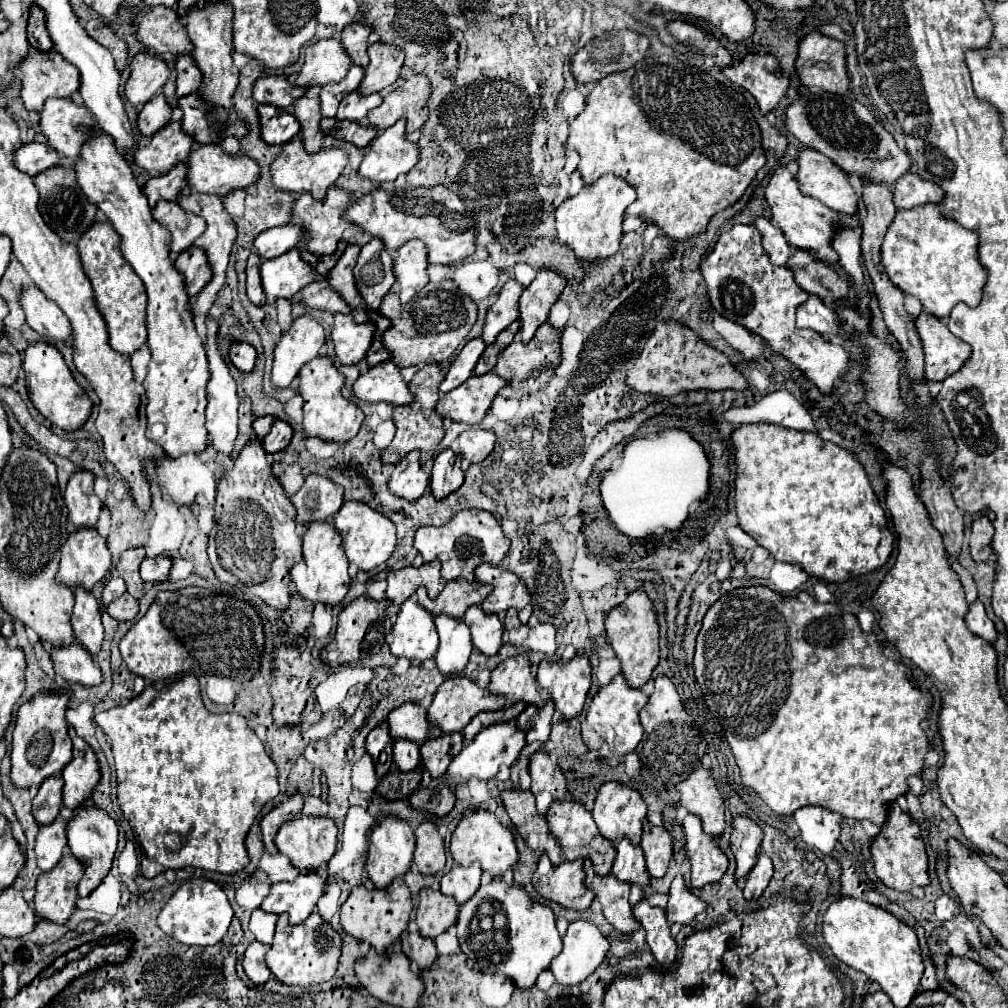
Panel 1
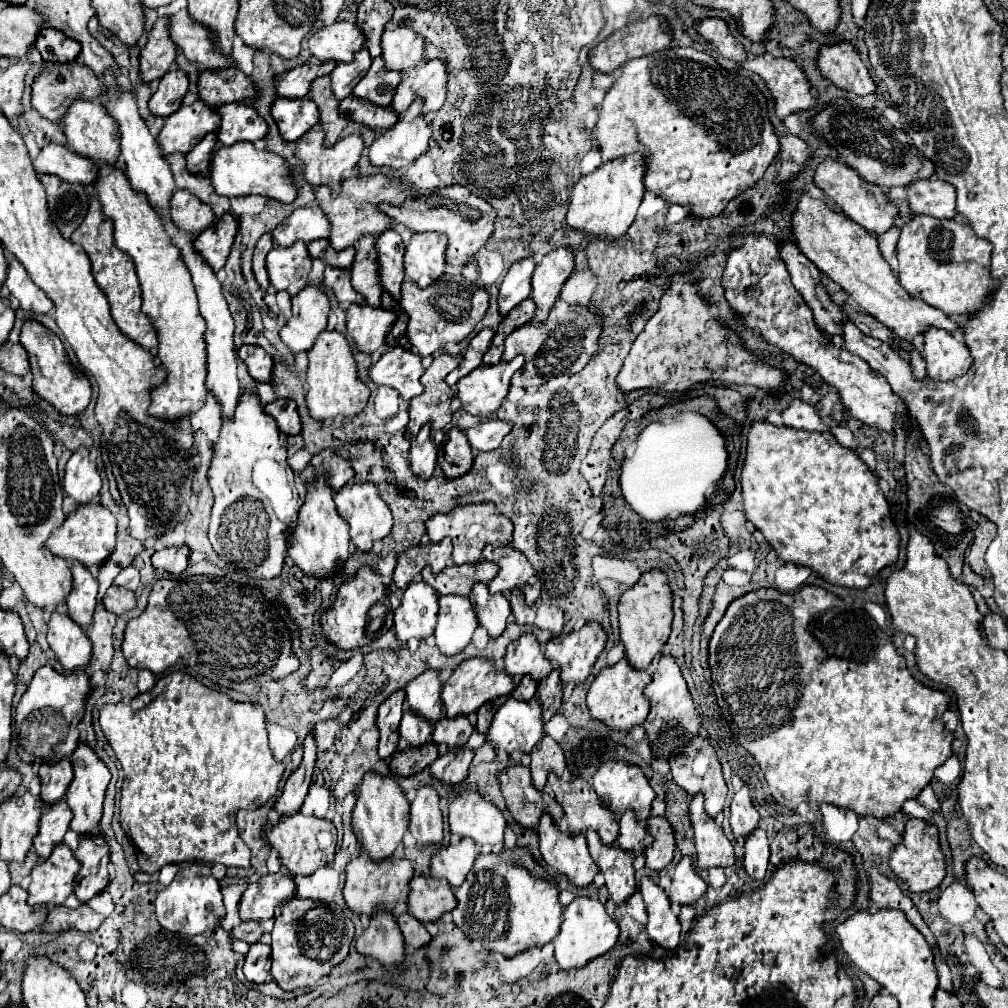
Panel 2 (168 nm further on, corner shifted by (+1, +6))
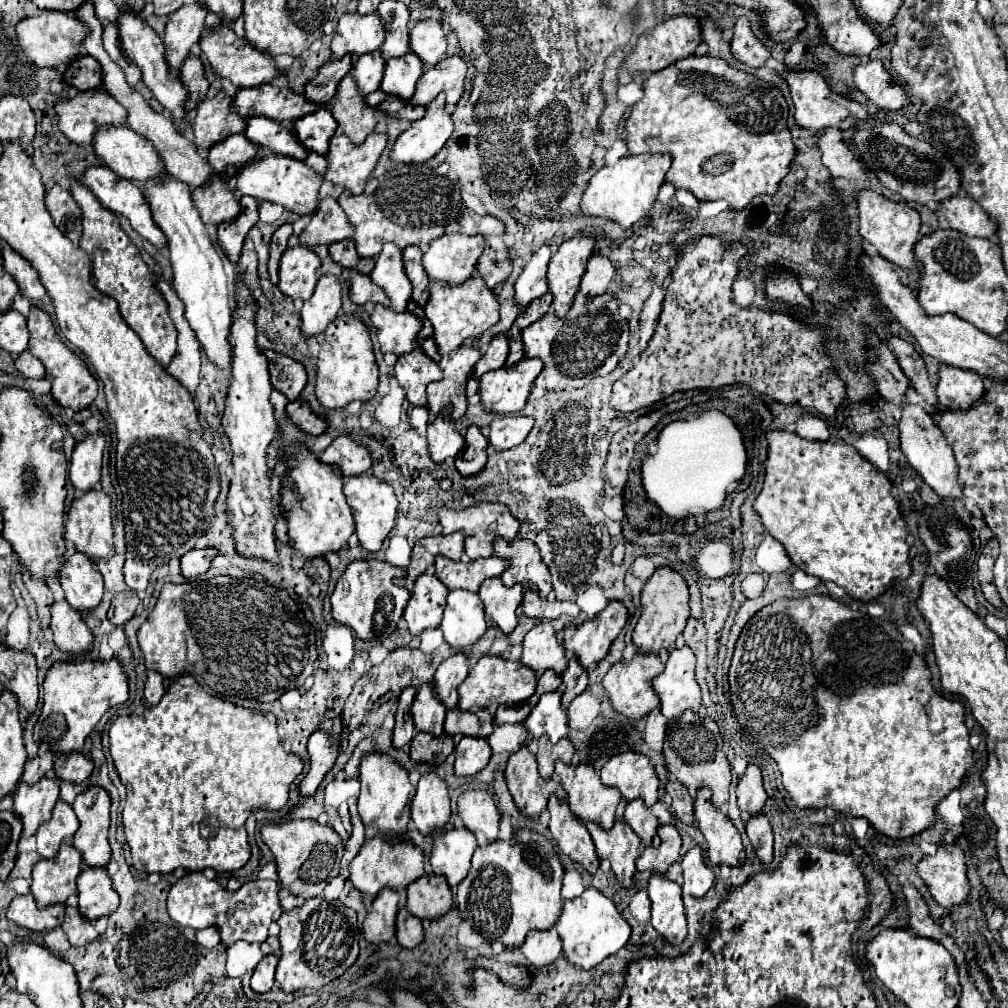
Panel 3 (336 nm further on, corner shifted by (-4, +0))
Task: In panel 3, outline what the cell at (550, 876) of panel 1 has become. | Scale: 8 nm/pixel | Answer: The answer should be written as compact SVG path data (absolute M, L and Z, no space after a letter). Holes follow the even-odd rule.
M550 796L548 812L550 812L548 830L560 852L566 854L570 860L576 860L576 864L584 866L588 874L594 876L598 870L598 856L586 826L570 812L568 804L566 802L560 804L556 796Z

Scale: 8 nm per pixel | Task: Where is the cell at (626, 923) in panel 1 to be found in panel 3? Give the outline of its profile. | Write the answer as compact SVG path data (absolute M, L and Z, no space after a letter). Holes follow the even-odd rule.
M622 818L616 820L614 828L608 832L594 822L588 822L586 828L592 834L598 858L610 864L612 872L616 874L616 882L622 888L630 888L634 884L640 838L626 826Z

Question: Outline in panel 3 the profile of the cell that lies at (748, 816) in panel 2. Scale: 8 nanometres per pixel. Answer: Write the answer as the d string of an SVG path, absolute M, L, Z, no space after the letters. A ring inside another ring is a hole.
M754 764L748 766L744 778L736 786L736 794L738 794L738 808L746 810L750 816L756 816L758 812L762 812L766 802L766 792L762 788L762 774L758 766Z

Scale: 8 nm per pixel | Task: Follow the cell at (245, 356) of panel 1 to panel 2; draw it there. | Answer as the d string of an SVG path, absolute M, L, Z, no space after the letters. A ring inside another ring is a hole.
M241 346L239 356L243 358L243 362L249 368L249 374L257 380L257 382L271 382L271 372L273 372L273 358L257 346Z

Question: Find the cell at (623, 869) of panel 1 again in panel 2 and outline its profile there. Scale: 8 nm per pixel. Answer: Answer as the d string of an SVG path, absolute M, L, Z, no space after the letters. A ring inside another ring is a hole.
M625 812L625 816L619 818L619 836L617 844L625 850L641 854L645 850L645 844L649 844L653 838L647 832L647 824L639 822L633 812Z

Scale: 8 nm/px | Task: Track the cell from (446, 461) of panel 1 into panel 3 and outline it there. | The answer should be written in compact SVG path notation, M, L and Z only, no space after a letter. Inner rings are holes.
M470 426L466 436L466 446L456 454L456 470L462 476L472 476L476 472L480 472L486 464L486 448L488 448L488 440L482 436L480 428Z

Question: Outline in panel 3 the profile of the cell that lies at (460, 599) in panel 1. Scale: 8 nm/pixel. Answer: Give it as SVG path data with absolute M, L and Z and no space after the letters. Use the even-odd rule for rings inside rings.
M438 556L436 558L436 578L448 588L448 590L470 590L478 592L480 584L486 578L500 576L502 570L506 570L508 560L504 558L478 558L478 560L458 560L452 562L448 558Z

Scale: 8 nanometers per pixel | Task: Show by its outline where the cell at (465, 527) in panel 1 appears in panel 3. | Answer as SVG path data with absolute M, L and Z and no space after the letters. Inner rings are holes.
M482 502L478 506L468 506L464 510L448 510L442 508L438 512L438 520L442 526L442 534L452 534L452 532L462 532L464 534L464 542L466 542L466 556L470 560L478 560L478 558L488 558L494 554L492 550L492 542L496 536L502 536L504 540L512 542L518 534L520 522L510 514L510 510L502 504L490 504L490 502Z

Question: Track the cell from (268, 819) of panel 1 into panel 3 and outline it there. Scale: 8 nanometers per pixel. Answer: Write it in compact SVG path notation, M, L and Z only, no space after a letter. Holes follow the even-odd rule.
M340 718L322 722L316 732L308 738L308 754L310 754L310 770L300 782L298 790L302 796L312 796L326 776L326 772L332 768L336 756L338 756L338 740L340 740L342 724Z

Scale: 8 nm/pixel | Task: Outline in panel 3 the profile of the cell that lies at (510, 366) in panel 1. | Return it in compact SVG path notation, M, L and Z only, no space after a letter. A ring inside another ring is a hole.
M578 292L564 318L546 314L524 328L522 344L526 358L542 358L544 362L542 374L534 380L534 386L546 390L574 390L596 376L610 374L616 368L618 358L628 348L628 322L618 314L618 302L612 296L602 294L586 298ZM566 382L572 386L566 386Z

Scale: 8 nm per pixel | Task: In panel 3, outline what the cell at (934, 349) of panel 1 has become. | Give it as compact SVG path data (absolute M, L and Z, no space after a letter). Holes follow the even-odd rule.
M940 364L936 394L946 408L968 408L984 394L984 380L972 370L954 370Z

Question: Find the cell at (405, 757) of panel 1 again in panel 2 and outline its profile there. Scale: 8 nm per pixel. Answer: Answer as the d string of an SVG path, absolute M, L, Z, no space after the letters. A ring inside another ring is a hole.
M407 708L403 712L399 732L401 732L401 738L407 742L407 746L409 744L425 744L433 732L433 724L425 716Z

